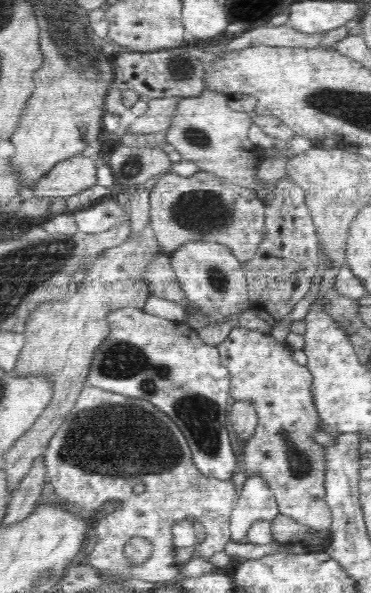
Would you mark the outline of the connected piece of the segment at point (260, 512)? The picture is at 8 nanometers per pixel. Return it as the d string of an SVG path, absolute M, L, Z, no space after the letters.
M262 475L247 477L229 520L232 541L242 541L257 520L271 521L279 515L279 508Z

